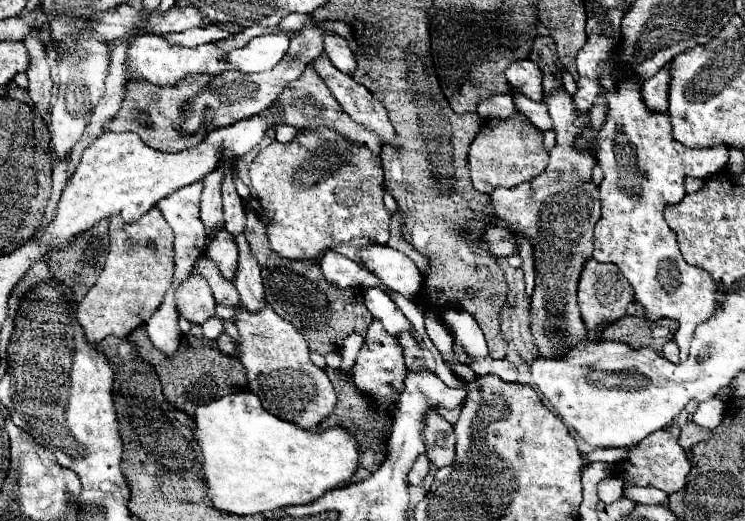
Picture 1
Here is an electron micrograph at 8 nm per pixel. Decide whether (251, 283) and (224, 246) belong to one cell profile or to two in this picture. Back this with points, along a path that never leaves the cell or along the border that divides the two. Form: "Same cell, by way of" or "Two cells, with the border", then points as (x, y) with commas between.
Two cells, with the border (233, 280), (236, 274), (238, 262), (238, 248), (235, 242), (235, 236)

